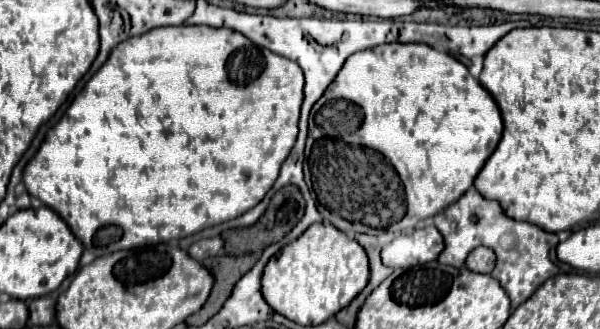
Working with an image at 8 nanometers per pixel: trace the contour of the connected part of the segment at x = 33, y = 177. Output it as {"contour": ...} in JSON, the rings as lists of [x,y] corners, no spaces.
{"contour":[[[181,25],[181,27],[159,27],[151,29],[131,41],[123,41],[111,51],[111,57],[103,67],[87,81],[83,91],[73,99],[73,103],[63,113],[61,121],[47,133],[35,157],[27,163],[23,171],[23,181],[29,195],[43,201],[55,213],[59,213],[73,235],[83,243],[93,255],[107,255],[131,247],[153,247],[169,243],[172,239],[189,237],[201,229],[219,225],[223,221],[235,219],[255,207],[265,193],[275,183],[281,163],[287,159],[289,151],[297,139],[297,119],[303,101],[303,71],[291,59],[275,55],[269,49],[261,49],[247,37],[233,29],[217,29],[207,25]]]}

